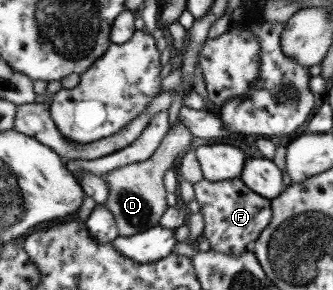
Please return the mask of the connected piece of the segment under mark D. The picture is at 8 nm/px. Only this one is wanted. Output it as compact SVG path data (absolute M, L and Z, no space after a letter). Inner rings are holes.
M175 120L175 125L169 128L166 136L147 160L125 164L103 174L103 181L107 183L107 200L103 205L111 212L119 236L133 236L158 225L161 214L168 207L165 203L163 174L171 167L177 154L189 145L192 137L190 131L182 126L182 122Z

